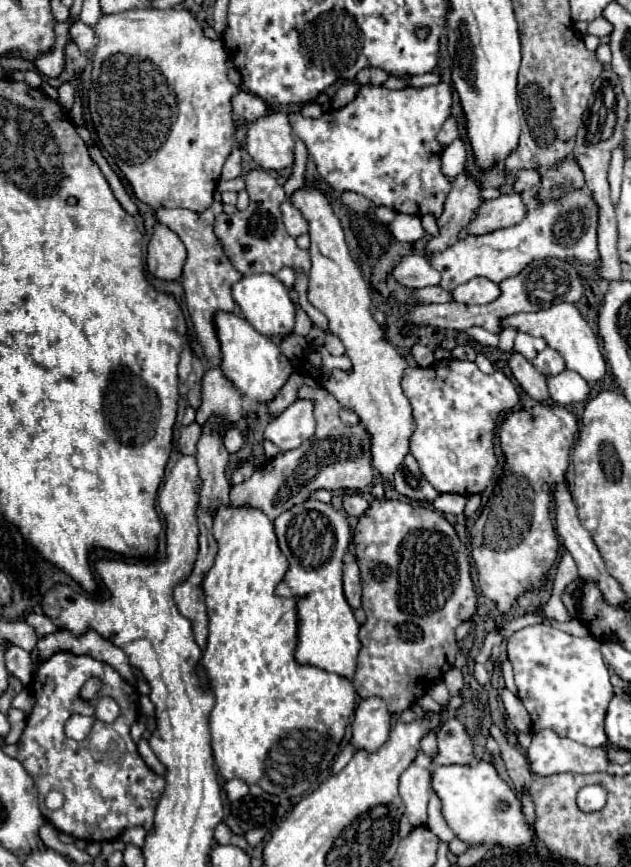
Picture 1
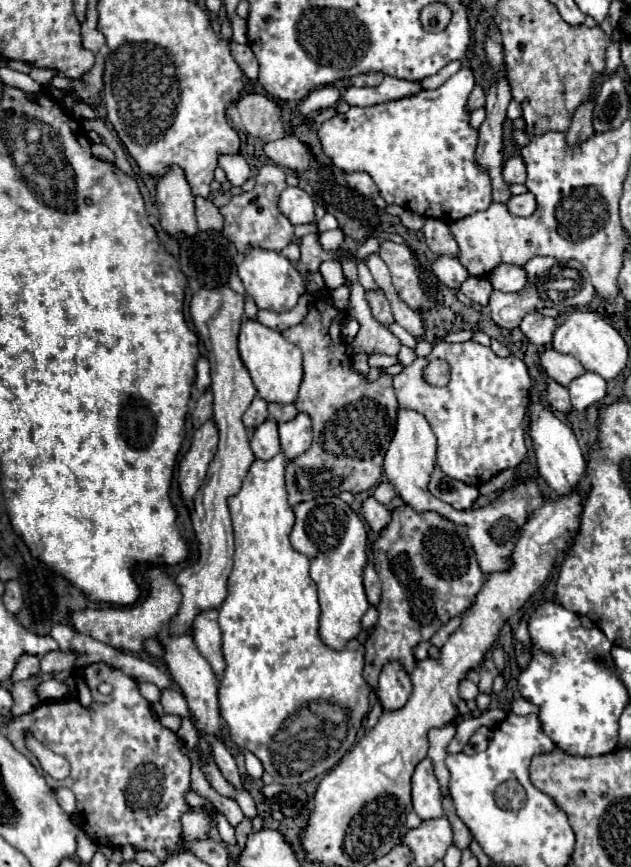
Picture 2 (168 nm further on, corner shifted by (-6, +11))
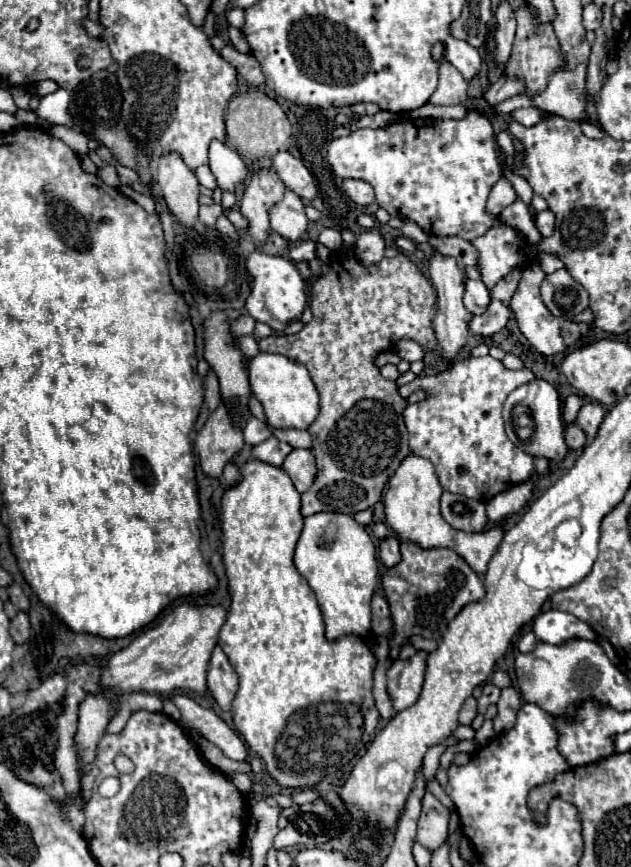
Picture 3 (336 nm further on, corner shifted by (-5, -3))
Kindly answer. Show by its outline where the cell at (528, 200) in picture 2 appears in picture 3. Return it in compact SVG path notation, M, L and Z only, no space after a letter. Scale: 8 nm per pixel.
M549 209L547 211L541 211L537 215L537 219L535 219L535 225L537 225L537 229L539 229L539 233L543 237L553 235L553 229L555 229L555 213L549 211Z

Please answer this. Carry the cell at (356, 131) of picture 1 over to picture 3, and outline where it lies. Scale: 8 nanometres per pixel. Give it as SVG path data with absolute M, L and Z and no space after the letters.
M469 111L467 119L417 119L393 123L383 129L357 129L349 137L333 139L327 147L327 161L335 175L347 179L363 179L375 189L379 207L391 217L413 219L425 233L439 237L463 237L473 241L485 235L497 217L485 211L485 203L493 185L501 179L499 149L495 147L491 121L477 111Z

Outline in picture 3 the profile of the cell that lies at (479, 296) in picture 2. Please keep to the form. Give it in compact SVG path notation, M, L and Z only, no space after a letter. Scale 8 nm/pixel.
M493 299L489 309L483 315L475 315L471 319L471 333L481 335L481 337L491 337L509 323L511 315L513 315L513 311L509 305Z

